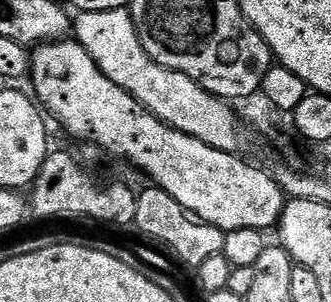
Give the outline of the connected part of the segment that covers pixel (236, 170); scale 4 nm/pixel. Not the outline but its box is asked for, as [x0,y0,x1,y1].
[29,39,287,233]

